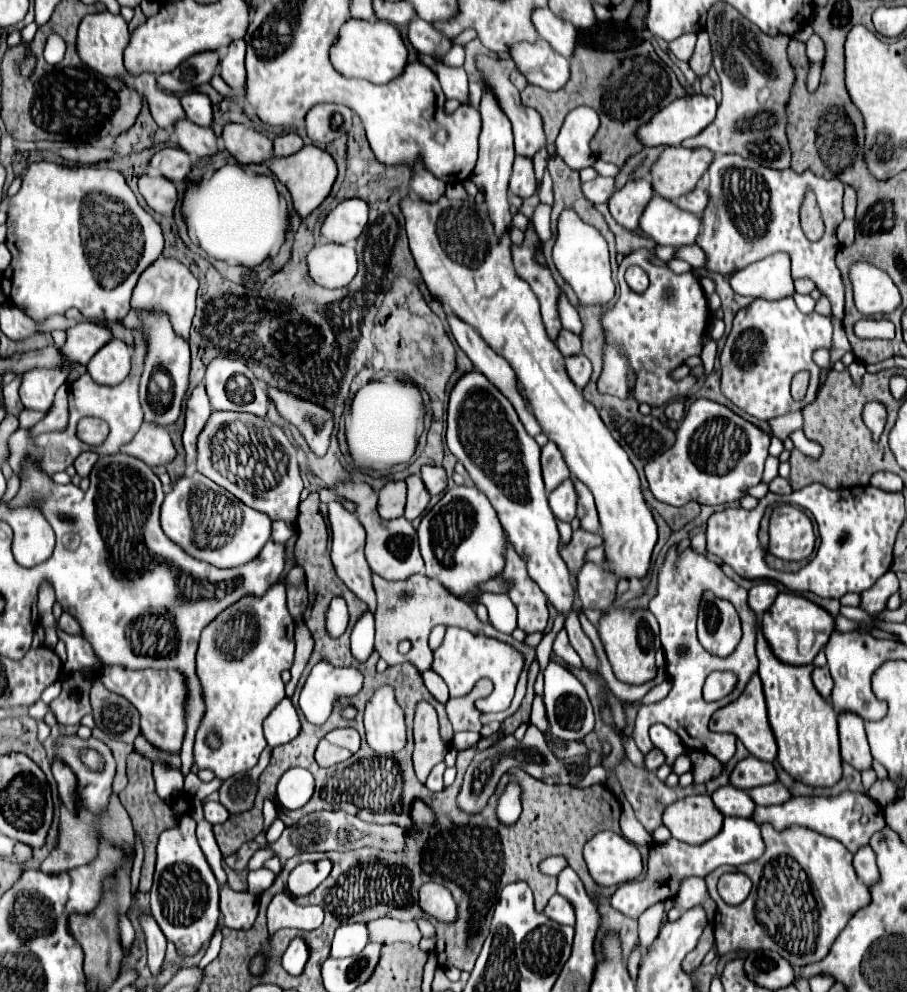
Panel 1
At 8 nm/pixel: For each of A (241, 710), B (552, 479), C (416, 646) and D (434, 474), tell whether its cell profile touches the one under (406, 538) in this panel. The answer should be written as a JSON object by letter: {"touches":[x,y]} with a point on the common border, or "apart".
{"A":"apart","B":"apart","C":{"touches":[396,580]},"D":"apart"}

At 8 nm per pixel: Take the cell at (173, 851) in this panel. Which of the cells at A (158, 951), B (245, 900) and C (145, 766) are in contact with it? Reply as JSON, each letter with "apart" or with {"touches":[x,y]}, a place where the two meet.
{"A":{"touches":[159,926]},"B":{"touches":[218,905]},"C":{"touches":[156,852]}}

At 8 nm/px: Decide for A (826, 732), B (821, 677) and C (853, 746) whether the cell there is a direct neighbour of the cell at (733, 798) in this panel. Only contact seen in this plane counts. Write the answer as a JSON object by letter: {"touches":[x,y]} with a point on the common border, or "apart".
{"A":"apart","B":"apart","C":"apart"}

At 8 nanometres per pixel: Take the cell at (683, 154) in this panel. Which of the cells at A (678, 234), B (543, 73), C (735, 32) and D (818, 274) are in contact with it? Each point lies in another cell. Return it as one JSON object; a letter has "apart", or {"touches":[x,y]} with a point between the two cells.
{"A":{"touches":[663,197]},"B":"apart","C":{"touches":[699,147]},"D":{"touches":[709,164]}}

